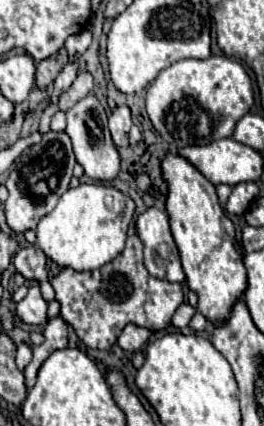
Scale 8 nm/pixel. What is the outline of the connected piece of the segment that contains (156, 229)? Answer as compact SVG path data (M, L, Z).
M147 208L137 216L137 234L145 246L145 268L155 278L183 282L185 274L179 260L179 250L169 230L169 216L159 208Z

